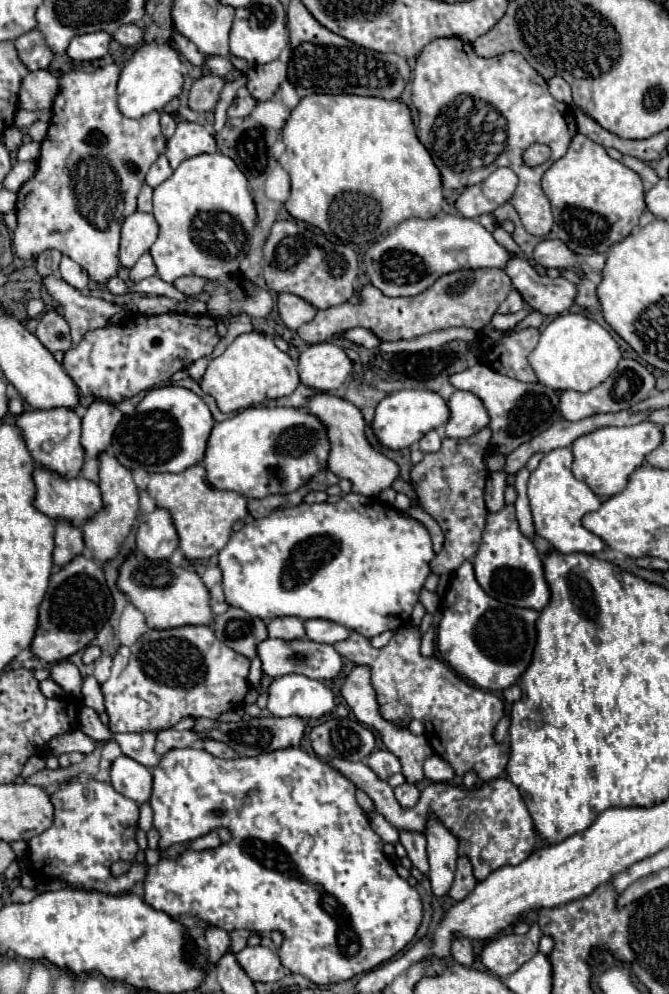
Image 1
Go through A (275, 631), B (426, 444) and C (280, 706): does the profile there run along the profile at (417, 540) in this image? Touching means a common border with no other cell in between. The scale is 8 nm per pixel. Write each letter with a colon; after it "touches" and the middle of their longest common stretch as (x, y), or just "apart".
A: touches (286, 615)
B: apart
C: apart

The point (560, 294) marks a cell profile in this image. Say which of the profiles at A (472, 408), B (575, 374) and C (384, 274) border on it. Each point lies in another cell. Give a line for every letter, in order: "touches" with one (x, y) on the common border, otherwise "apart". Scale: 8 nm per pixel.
A: apart
B: touches (559, 314)
C: touches (508, 261)

